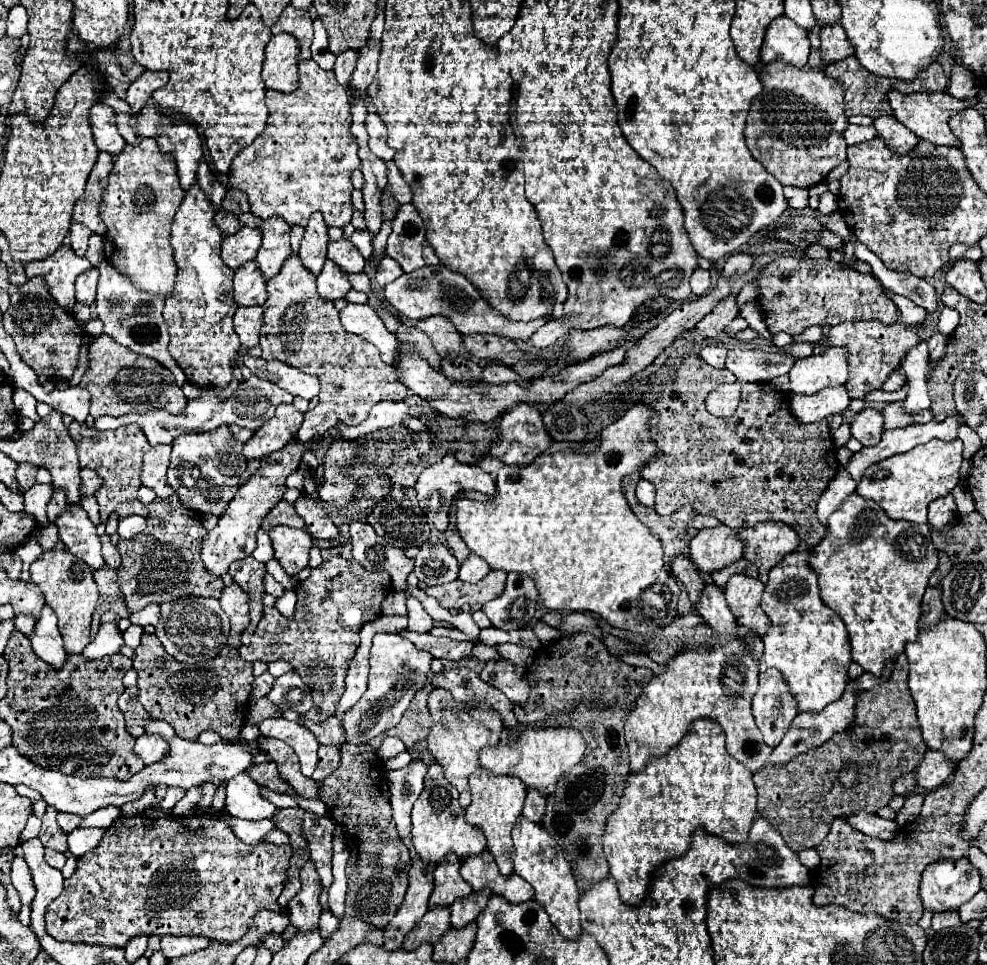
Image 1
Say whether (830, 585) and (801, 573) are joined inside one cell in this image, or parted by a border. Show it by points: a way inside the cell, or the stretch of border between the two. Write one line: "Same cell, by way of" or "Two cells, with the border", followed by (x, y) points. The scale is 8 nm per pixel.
Two cells, with the border (809, 551), (809, 566), (817, 573), (821, 598), (845, 623), (851, 643), (852, 661)

